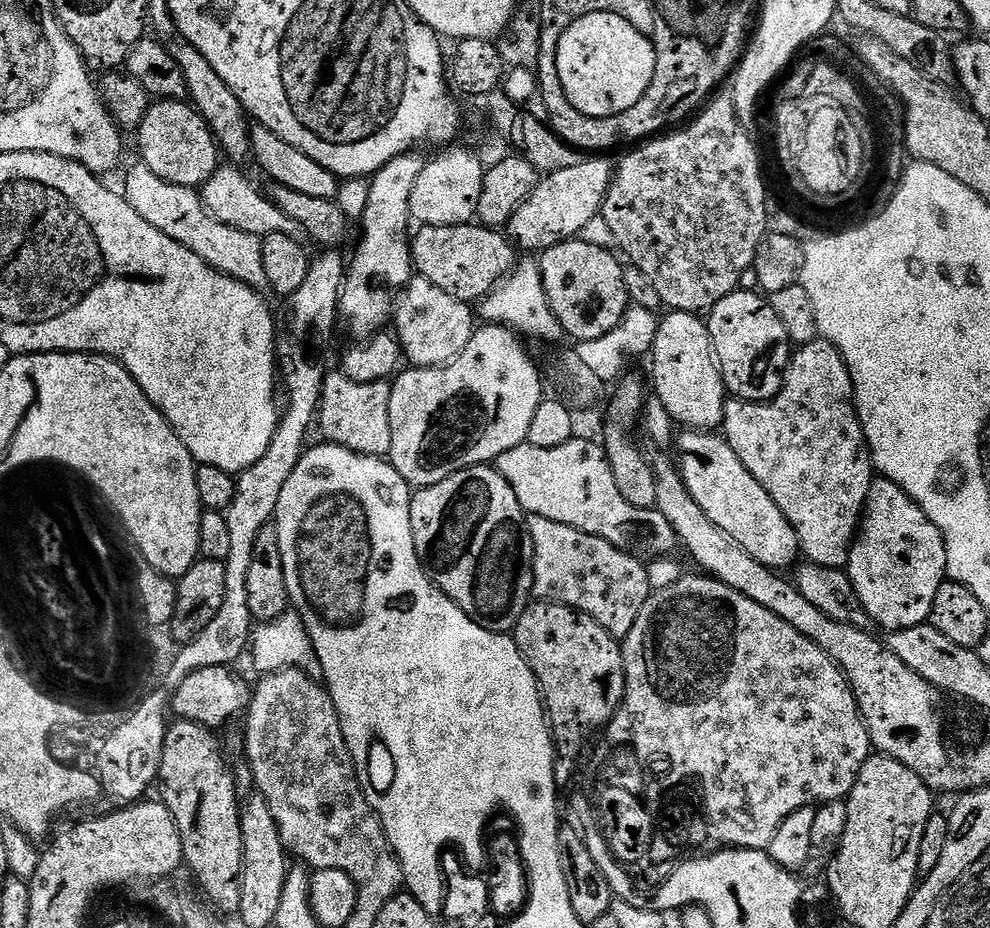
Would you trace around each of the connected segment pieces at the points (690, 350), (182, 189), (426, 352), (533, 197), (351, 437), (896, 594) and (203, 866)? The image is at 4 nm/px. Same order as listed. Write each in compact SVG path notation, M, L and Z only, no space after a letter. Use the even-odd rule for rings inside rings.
M685 312L680 321L666 318L659 321L657 338L650 353L652 380L656 383L654 396L662 402L662 406L666 406L671 416L679 419L681 416L689 429L716 430L724 422L724 375L720 372L716 351L708 346L712 343L708 327L701 327L700 332L688 329L688 324L695 320L698 320L697 313ZM700 344L704 344L704 348Z
M146 162L136 167L126 180L130 190L129 201L156 229L198 253L212 268L248 283L257 290L268 288L263 237L222 223L215 213L208 210L197 189L170 183L153 171Z
M413 278L399 293L394 304L395 335L408 364L418 368L439 368L457 360L472 341L478 327L478 316L473 305L459 300L428 280Z
M584 158L570 169L549 172L541 179L537 188L517 206L506 225L507 235L517 249L542 254L547 248L577 239L585 226L601 215L614 175L614 164L604 159L608 158Z
M340 370L329 371L324 378L318 413L318 428L324 431L323 439L333 444L340 444L343 448L349 448L352 452L360 452L363 456L387 457L392 451L391 394L392 384L387 379L374 381L372 384L363 384L362 382L352 381Z
M873 479L846 565L852 588L864 607L867 619L877 620L882 627L896 630L925 623L932 615L938 590L946 583L947 570L946 542L938 526L934 526L932 519L893 480Z
M177 719L169 723L162 750L158 789L160 788L162 801L180 831L184 860L188 866L192 866L193 872L208 891L213 900L211 903L217 909L228 907L236 910L240 906L240 885L244 874L244 835L240 825L242 804L241 801L236 801L236 780L220 753L216 736L217 733L213 729L204 728L201 724L189 720Z

